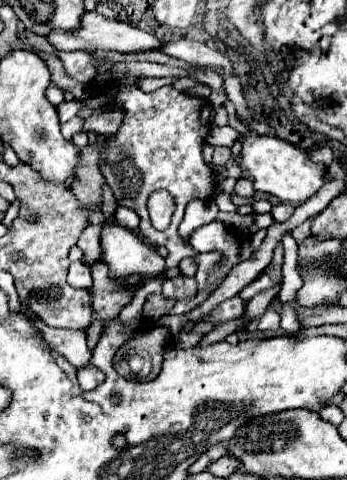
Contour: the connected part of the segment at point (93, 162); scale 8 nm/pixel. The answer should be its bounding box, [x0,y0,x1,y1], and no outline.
[71,135,109,225]

